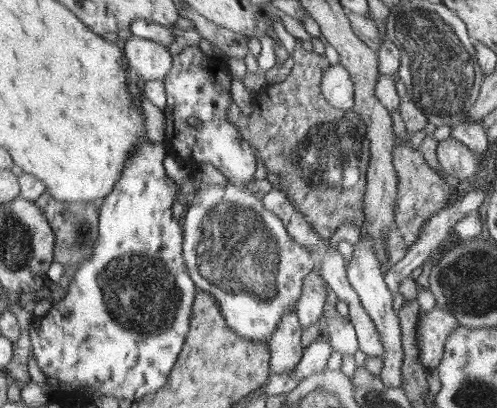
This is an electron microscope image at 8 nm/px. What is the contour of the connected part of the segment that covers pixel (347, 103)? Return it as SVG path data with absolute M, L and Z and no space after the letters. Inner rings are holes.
M341 63L330 64L324 70L320 89L330 105L341 110L351 110L354 107L354 82Z

